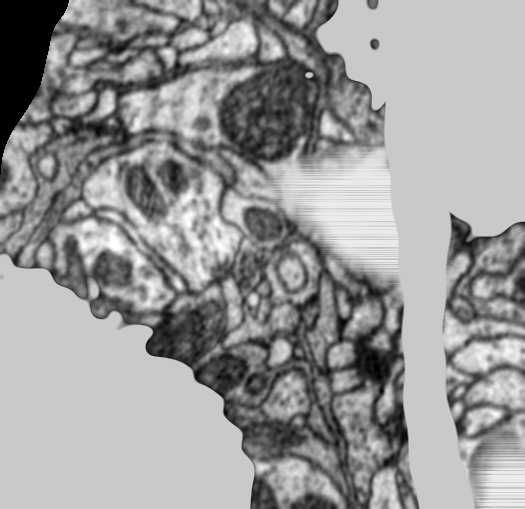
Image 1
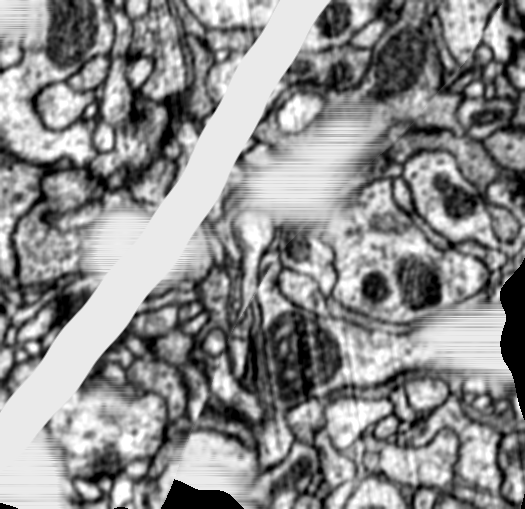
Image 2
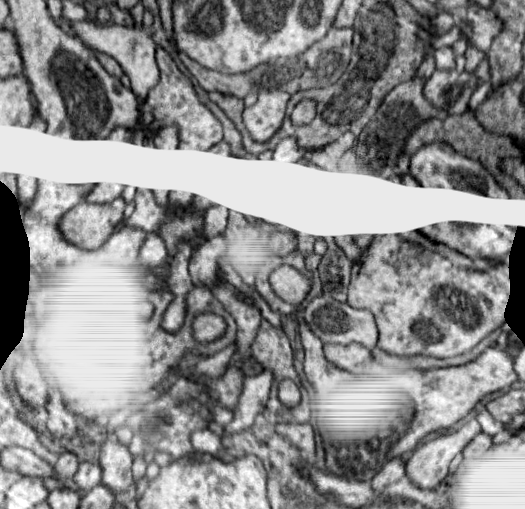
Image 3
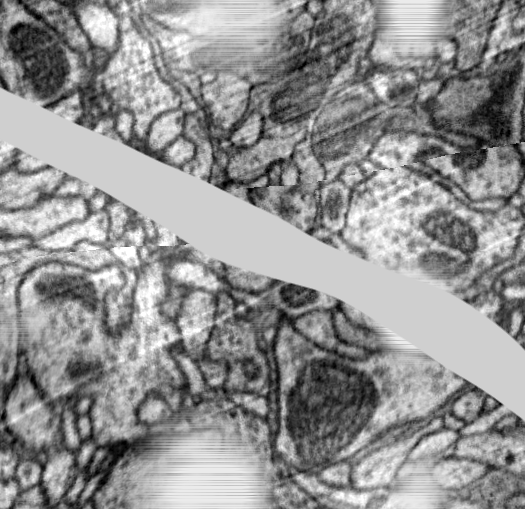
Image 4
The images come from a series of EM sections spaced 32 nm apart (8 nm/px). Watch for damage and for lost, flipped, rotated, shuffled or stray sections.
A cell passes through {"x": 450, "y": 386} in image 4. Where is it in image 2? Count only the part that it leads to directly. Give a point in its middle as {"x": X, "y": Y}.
{"x": 298, "y": 355}

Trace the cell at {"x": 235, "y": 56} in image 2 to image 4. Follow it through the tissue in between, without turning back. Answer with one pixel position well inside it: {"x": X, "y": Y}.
{"x": 227, "y": 97}

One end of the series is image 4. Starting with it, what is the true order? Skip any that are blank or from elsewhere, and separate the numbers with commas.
4, 1, 3, 2

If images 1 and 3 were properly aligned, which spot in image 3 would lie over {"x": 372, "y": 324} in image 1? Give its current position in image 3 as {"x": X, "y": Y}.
{"x": 193, "y": 258}

